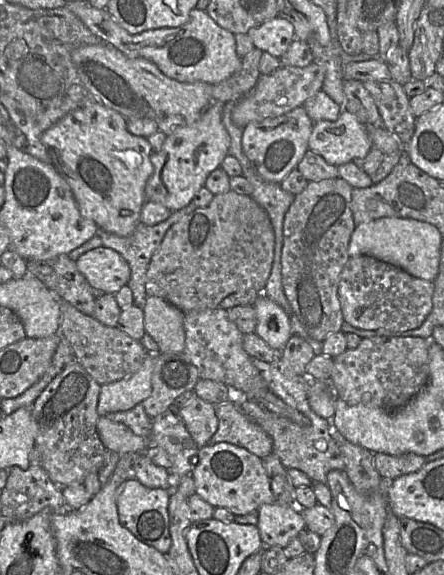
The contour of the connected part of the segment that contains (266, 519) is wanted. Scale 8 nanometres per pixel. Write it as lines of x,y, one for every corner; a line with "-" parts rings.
274,502
258,508
257,528
265,547
285,548
306,527
299,507

